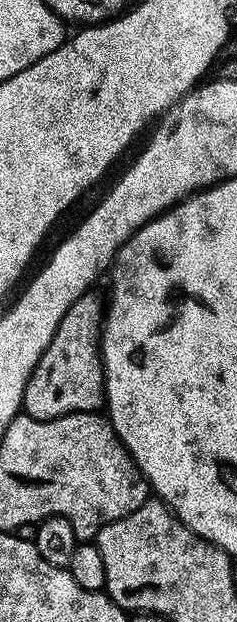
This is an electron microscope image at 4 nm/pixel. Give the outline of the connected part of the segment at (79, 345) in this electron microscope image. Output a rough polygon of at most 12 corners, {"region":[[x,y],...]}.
{"region":[[86,293],[63,313],[21,398],[47,421],[105,406],[101,325]]}

